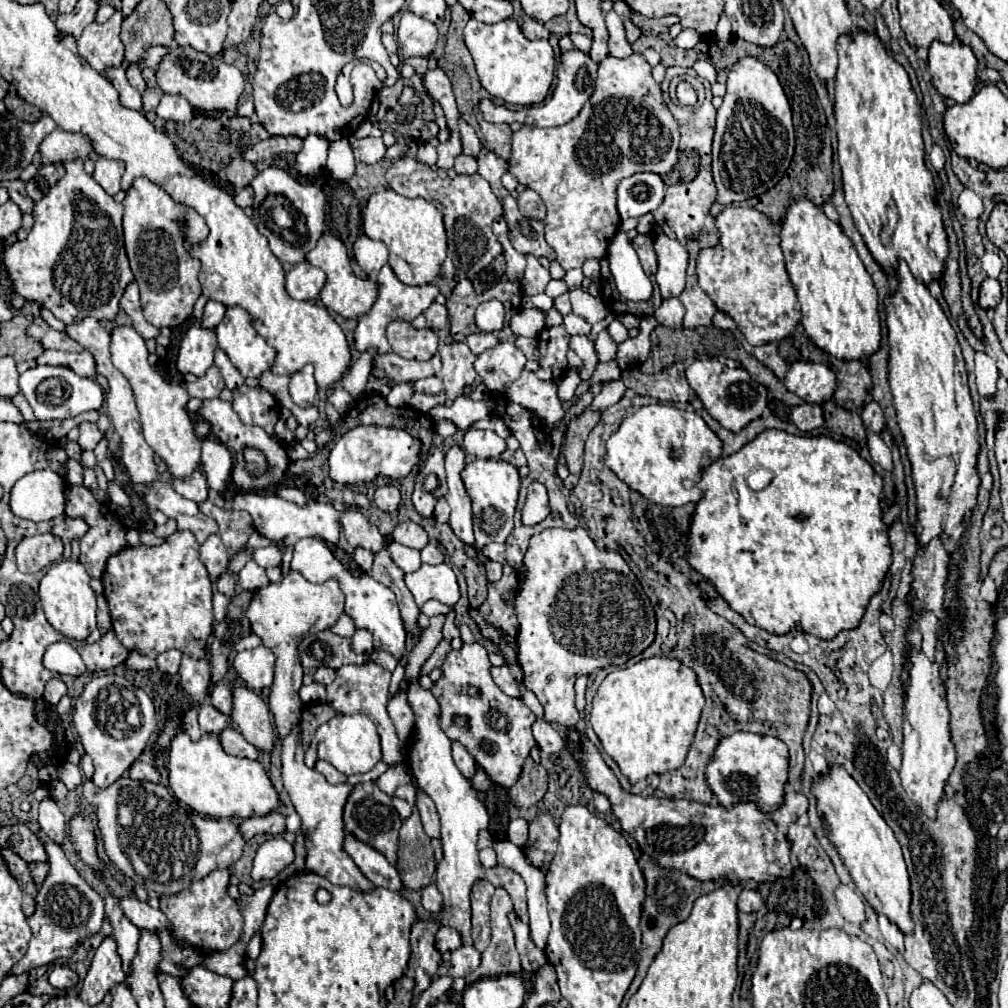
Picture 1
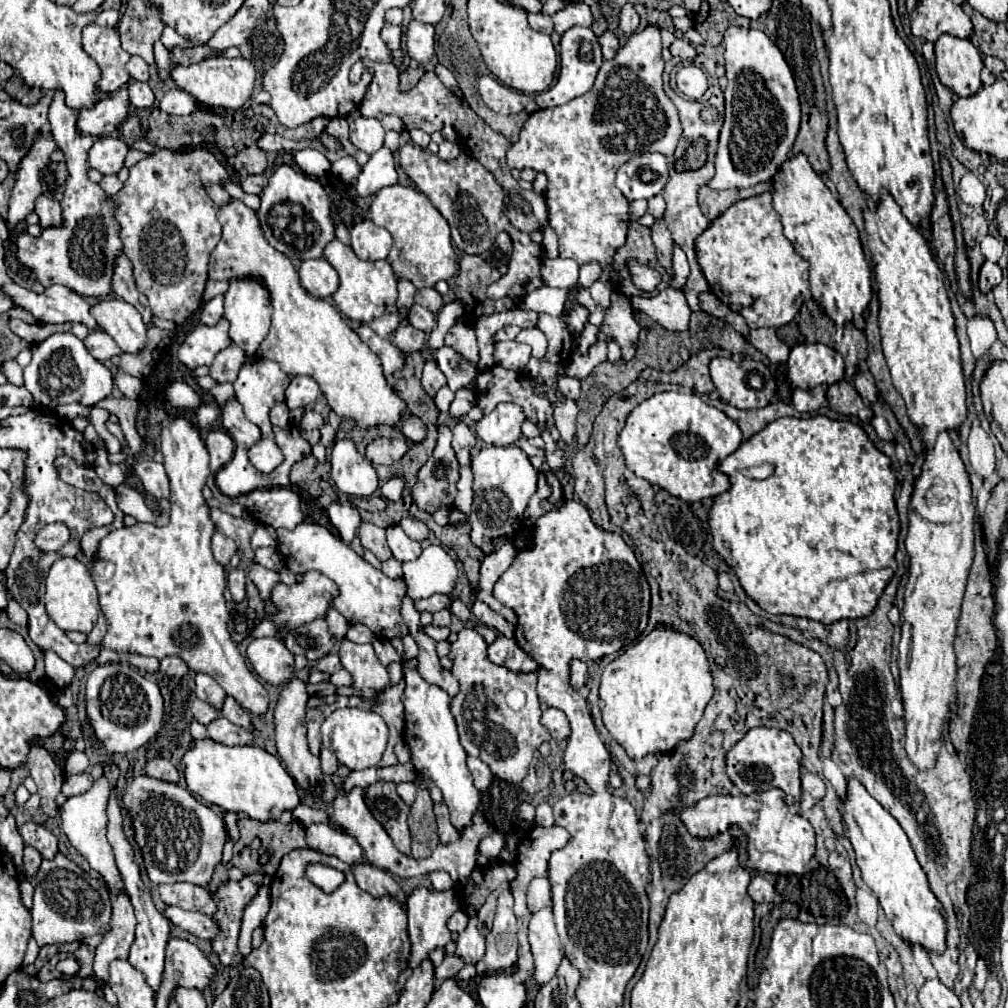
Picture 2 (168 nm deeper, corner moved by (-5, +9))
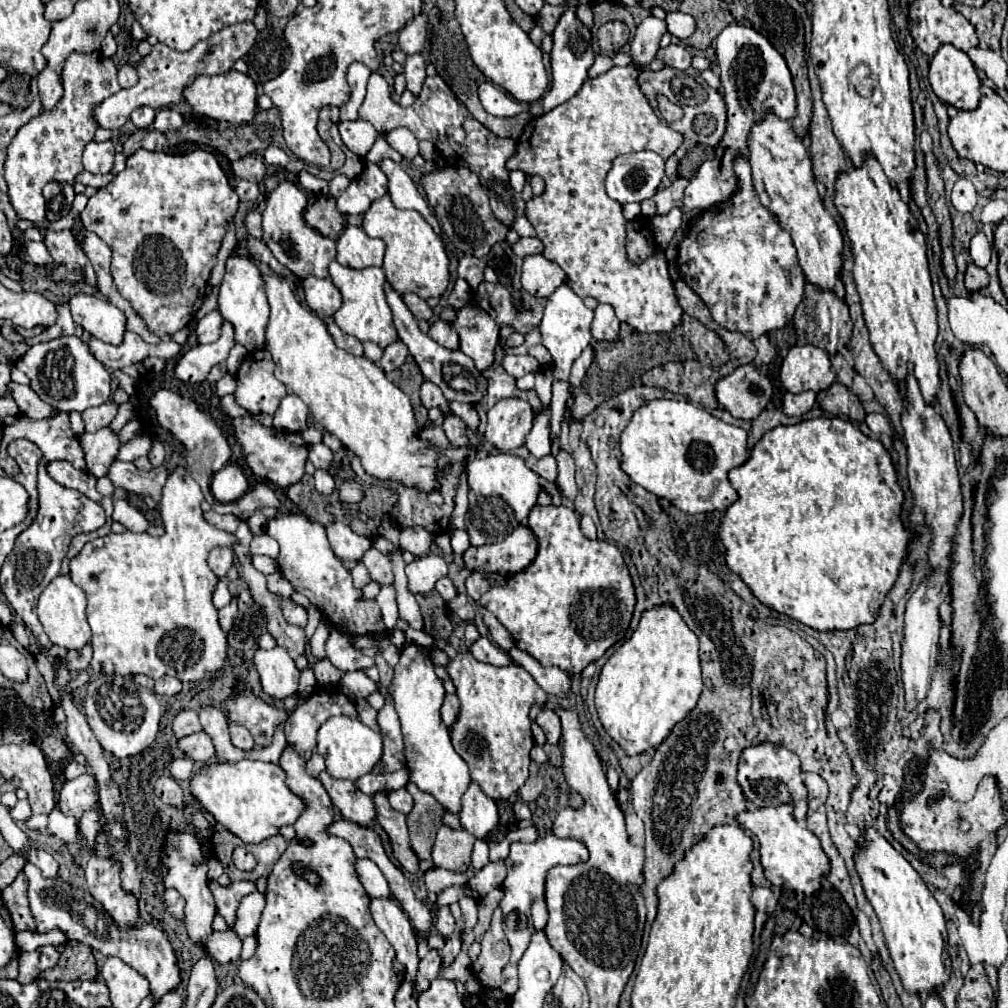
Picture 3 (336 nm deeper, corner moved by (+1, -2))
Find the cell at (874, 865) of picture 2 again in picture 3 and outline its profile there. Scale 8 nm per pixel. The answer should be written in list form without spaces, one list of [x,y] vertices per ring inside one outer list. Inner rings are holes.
[[[875,830],[863,832],[865,844],[855,856],[855,866],[863,882],[863,890],[875,908],[895,970],[909,994],[937,992],[949,980],[951,958],[945,950],[945,918],[943,910],[913,870],[913,866]]]

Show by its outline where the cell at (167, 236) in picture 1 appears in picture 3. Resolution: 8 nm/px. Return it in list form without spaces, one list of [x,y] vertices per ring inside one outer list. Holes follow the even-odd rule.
[[[141,148],[127,158],[127,168],[123,172],[89,198],[81,212],[81,224],[111,248],[111,276],[119,294],[143,318],[149,332],[163,336],[175,334],[187,326],[203,304],[209,274],[217,262],[217,252],[227,234],[229,220],[237,214],[237,206],[237,192],[229,186],[225,172],[211,152],[197,148],[189,154],[173,156]]]

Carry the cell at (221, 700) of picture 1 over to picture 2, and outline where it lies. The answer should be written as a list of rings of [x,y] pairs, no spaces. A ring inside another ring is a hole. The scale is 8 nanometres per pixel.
[[[227,695],[225,697],[225,701],[223,701],[223,717],[225,719],[229,719],[231,723],[235,723],[235,725],[241,725],[241,727],[247,727],[247,729],[251,729],[253,725],[251,725],[251,715],[231,697],[231,695]]]

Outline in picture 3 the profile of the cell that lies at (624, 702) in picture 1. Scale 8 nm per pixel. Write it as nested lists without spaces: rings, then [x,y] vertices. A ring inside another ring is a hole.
[[[661,604],[643,612],[639,626],[631,634],[631,638],[625,640],[605,662],[597,682],[595,706],[607,734],[619,746],[623,746],[629,756],[637,756],[647,748],[657,748],[667,738],[675,722],[683,720],[695,708],[701,690],[703,680],[699,662],[699,640],[671,604]]]

